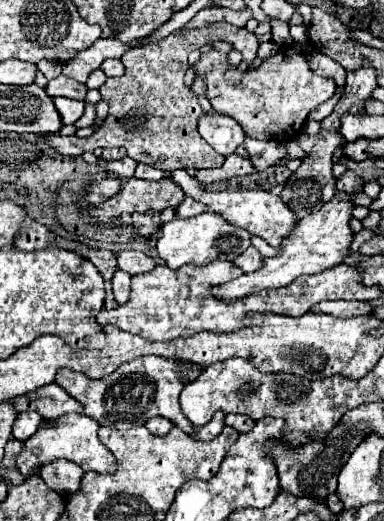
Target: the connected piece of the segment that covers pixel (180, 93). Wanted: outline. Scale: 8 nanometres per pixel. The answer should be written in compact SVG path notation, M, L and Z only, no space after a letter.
M212 25L206 29L180 33L174 31L168 37L148 43L138 49L130 49L122 55L122 63L126 67L122 77L110 77L106 83L98 89L102 95L102 101L108 103L108 117L100 129L96 129L90 137L78 139L62 137L58 133L46 135L52 149L56 149L60 155L78 157L86 151L94 151L96 147L124 147L128 157L132 157L138 163L152 165L162 171L174 171L182 167L194 167L194 169L208 169L208 167L222 167L224 159L220 153L216 153L198 133L198 119L202 115L202 107L196 101L194 93L184 85L182 75L188 71L188 55L200 47L204 47L210 41L218 41L226 35L226 41L232 43L236 51L244 55L244 61L252 63L258 51L258 39L248 29L238 29L226 25L226 31L222 25Z

